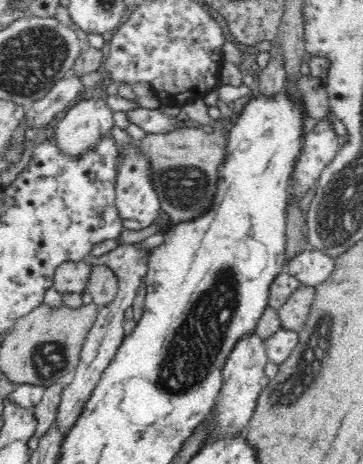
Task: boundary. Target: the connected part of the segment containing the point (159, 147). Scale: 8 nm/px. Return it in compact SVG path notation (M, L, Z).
M184 128L184 130L176 130L170 134L146 134L142 140L142 148L146 158L152 164L152 176L154 176L154 186L156 192L162 200L162 212L166 212L172 218L172 224L186 224L192 220L198 220L198 216L208 214L216 202L216 192L220 186L220 166L224 162L226 156L226 136L216 128L214 134L206 134L204 130L196 130L196 128Z

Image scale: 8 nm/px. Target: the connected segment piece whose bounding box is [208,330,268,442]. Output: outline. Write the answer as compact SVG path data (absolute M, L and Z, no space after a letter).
M256 330L250 332L250 334L246 334L246 336L242 336L242 338L234 344L232 352L228 354L228 360L226 360L224 372L222 372L222 376L224 376L224 386L222 386L222 392L220 392L218 404L214 406L214 410L216 410L216 412L214 412L214 418L212 418L214 428L210 430L210 438L208 438L208 442L210 442L212 438L222 438L222 436L226 436L226 434L234 434L234 432L246 430L246 426L250 424L250 418L252 418L252 414L254 414L254 408L256 408L256 398L258 398L258 394L262 392L260 380L266 376L266 362L268 362L266 340L262 340L260 336L256 336Z

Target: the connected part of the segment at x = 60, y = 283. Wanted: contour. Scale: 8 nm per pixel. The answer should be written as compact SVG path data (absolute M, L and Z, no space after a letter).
M68 260L56 268L52 288L56 288L56 292L62 296L64 294L84 294L88 288L92 270L94 270L94 266L86 264L84 260L80 260L80 262Z

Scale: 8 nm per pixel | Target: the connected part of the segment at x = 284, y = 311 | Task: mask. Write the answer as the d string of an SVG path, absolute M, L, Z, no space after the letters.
M300 286L296 292L292 292L288 302L278 310L282 328L294 330L300 334L310 318L314 298L316 298L316 288L312 288L312 286Z

